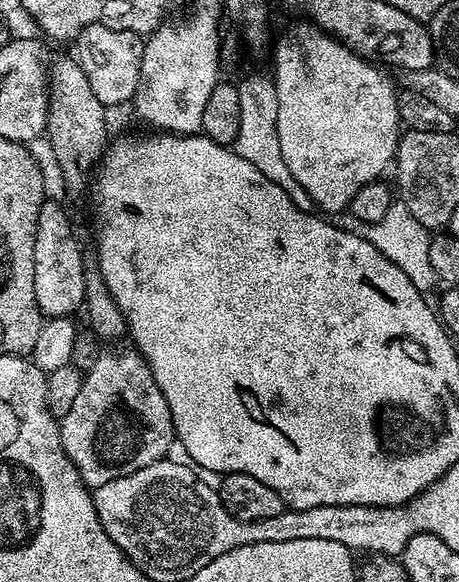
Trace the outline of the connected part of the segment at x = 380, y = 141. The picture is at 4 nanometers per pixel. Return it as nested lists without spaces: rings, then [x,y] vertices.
[[[300,20],[281,38],[279,35],[271,54],[270,74],[278,92],[276,127],[282,160],[286,160],[286,168],[290,168],[294,180],[306,188],[313,207],[319,208],[325,215],[336,216],[332,214],[351,207],[358,188],[377,181],[383,175],[380,173],[393,165],[402,133],[397,87],[394,82],[392,87],[391,80],[377,63],[359,58],[350,48],[307,20]]]

